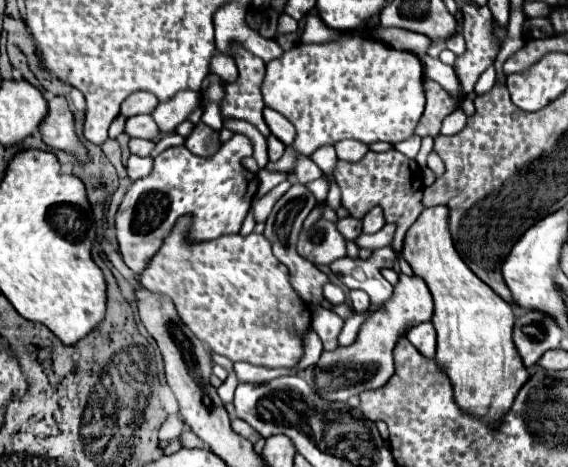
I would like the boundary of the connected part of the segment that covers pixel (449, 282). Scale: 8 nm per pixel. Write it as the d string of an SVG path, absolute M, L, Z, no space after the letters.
M427 207L405 235L401 255L413 273L425 279L433 301L433 325L437 331L437 363L449 375L459 407L495 423L509 411L517 391L529 379L513 345L515 315L489 285L485 285L459 257L449 233L449 207Z

